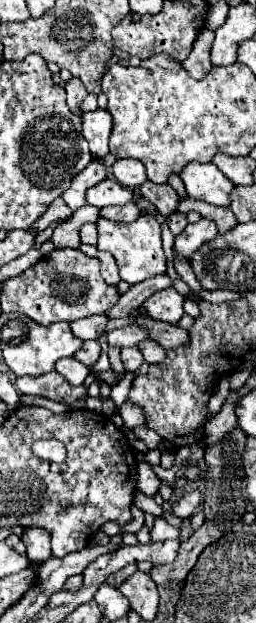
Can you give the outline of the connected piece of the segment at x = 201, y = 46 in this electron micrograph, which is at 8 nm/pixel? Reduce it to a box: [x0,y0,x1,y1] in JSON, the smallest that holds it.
[182,28,214,78]

